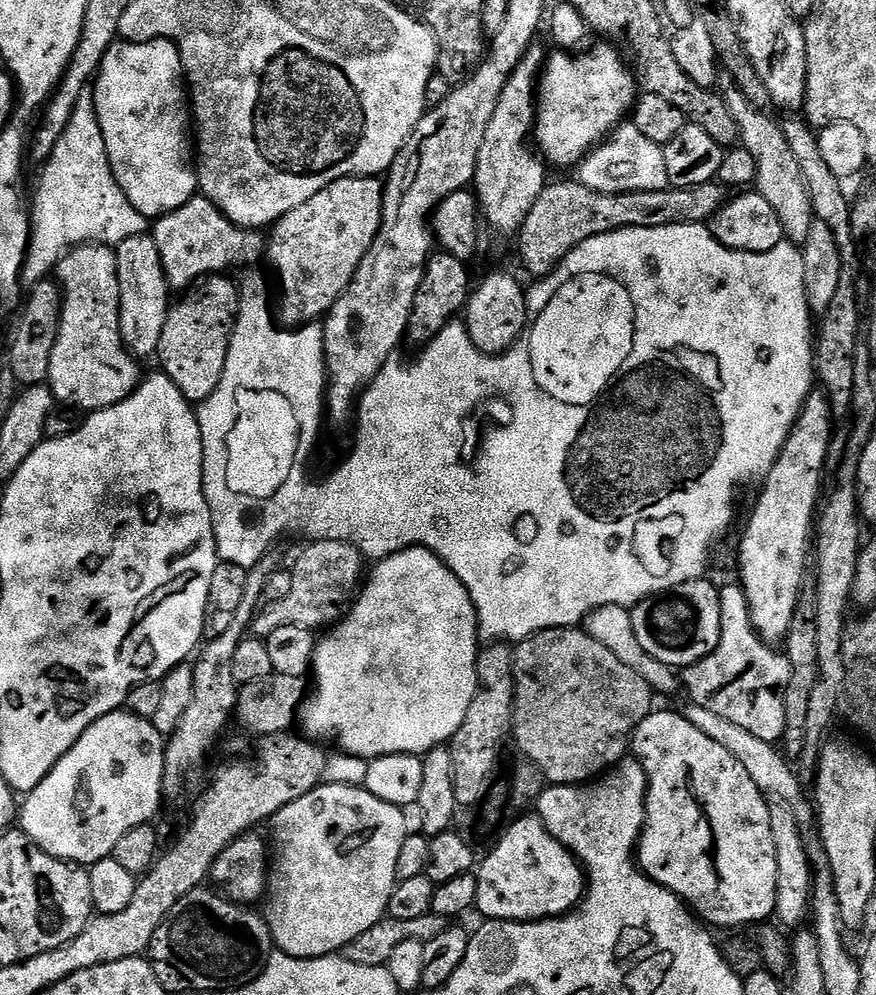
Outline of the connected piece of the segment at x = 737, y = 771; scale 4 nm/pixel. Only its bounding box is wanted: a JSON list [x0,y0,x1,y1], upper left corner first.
[631,711,778,930]

